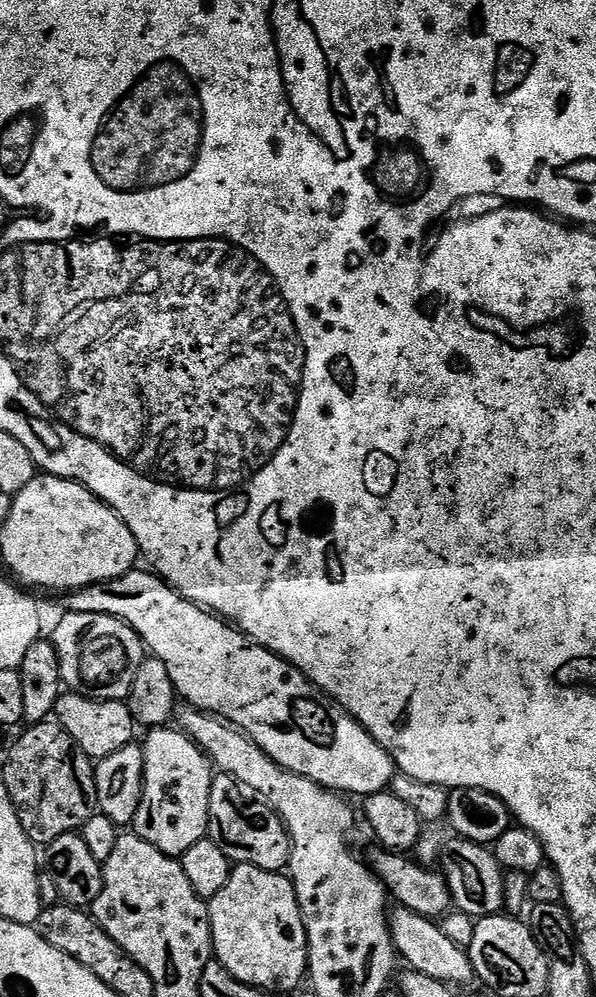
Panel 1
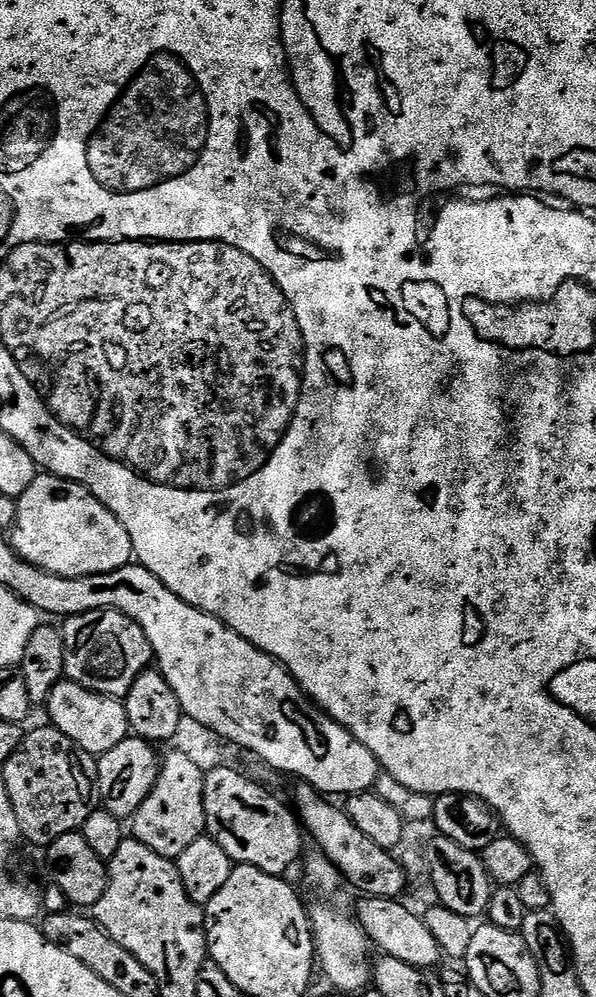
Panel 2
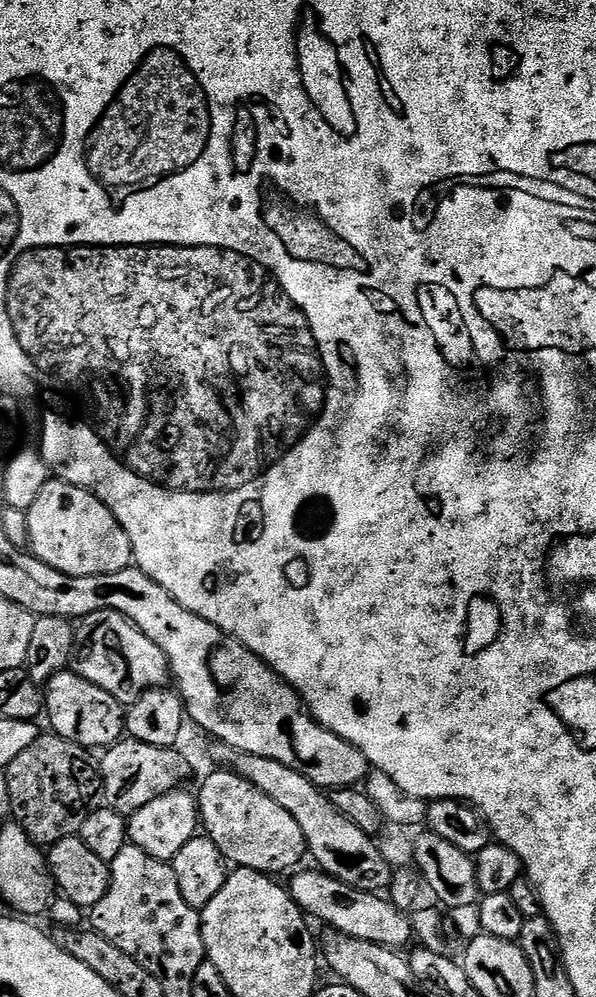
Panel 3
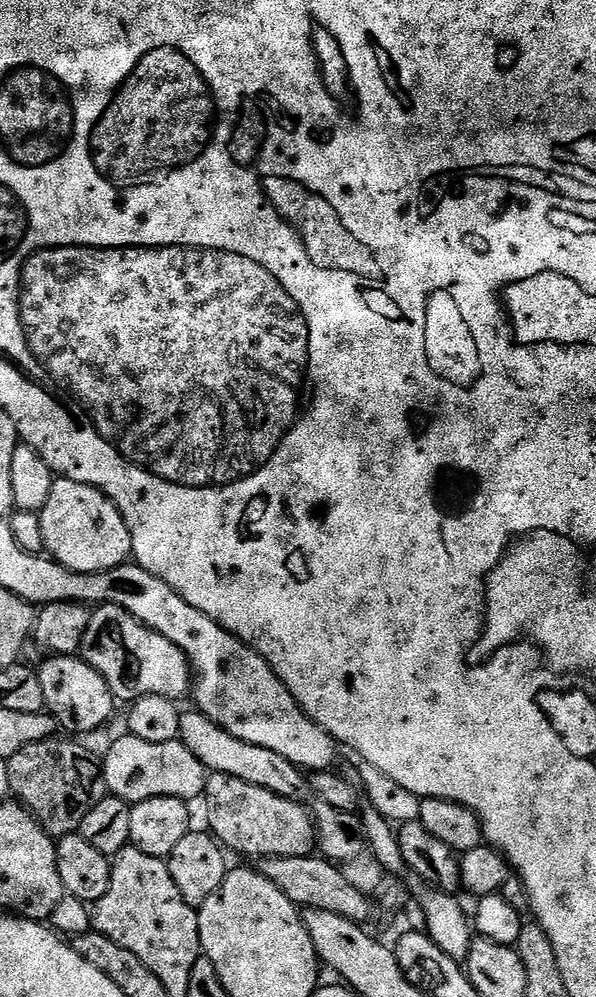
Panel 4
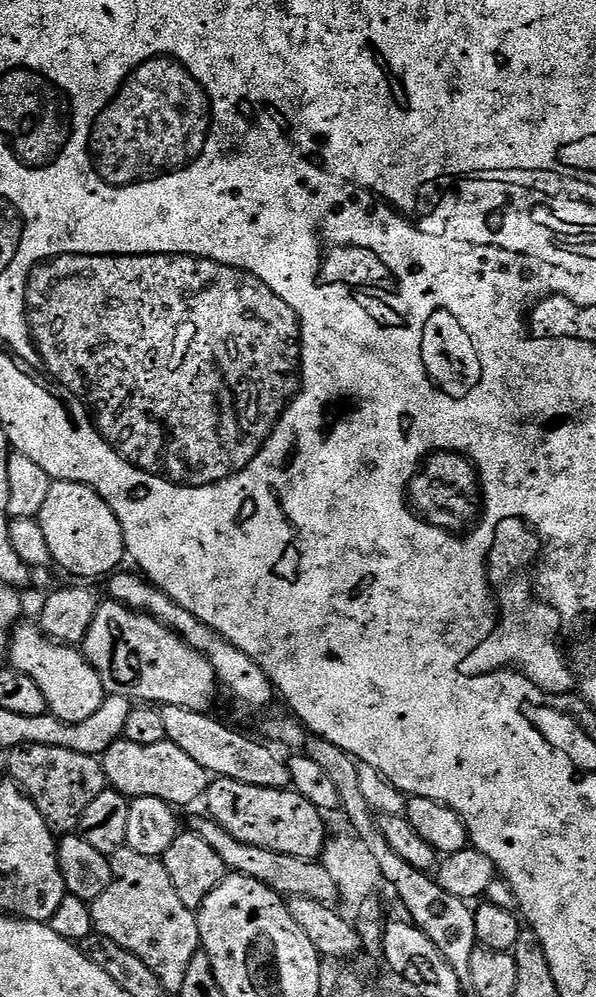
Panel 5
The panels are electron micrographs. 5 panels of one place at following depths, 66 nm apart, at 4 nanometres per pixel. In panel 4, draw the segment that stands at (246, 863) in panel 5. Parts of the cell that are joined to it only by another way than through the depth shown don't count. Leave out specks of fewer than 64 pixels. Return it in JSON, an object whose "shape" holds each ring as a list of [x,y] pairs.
{"shape":[[[316,854],[306,856],[266,856],[259,861],[258,871],[264,875],[290,902],[301,909],[317,908],[328,910],[330,914],[344,916],[347,920],[368,922],[374,916],[374,904],[365,893],[362,893],[347,878],[343,871],[332,861]]]}

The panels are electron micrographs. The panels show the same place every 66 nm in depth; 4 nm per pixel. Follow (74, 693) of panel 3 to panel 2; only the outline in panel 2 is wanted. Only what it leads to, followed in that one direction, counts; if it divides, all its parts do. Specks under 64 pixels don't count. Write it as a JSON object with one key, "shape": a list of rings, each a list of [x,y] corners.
{"shape":[[[63,679],[54,686],[46,705],[51,727],[62,730],[70,742],[74,742],[91,756],[102,757],[118,742],[129,739],[130,729],[123,699],[115,696],[103,696],[101,692],[91,692],[78,686],[70,679]]]}

